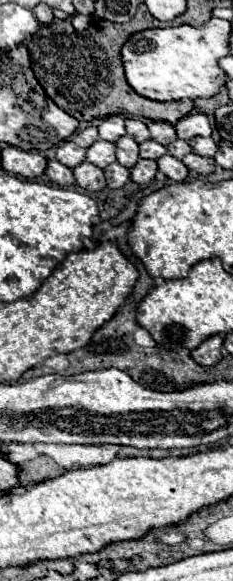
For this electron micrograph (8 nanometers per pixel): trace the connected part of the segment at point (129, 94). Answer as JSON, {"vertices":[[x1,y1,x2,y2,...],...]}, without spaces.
{"vertices":[[132,19,130,23,110,23,110,21,94,21,86,33,78,33,72,23,54,21,50,25,40,25,40,31,28,39,28,51,34,75,38,83,44,87,46,95,66,113,70,113,78,121,94,121,104,119,108,115,132,115,132,117,146,117,152,121,166,121,176,125,178,119,188,115,194,107,190,99,160,103,140,97,124,77,120,49,126,39,146,29,140,21]]}

